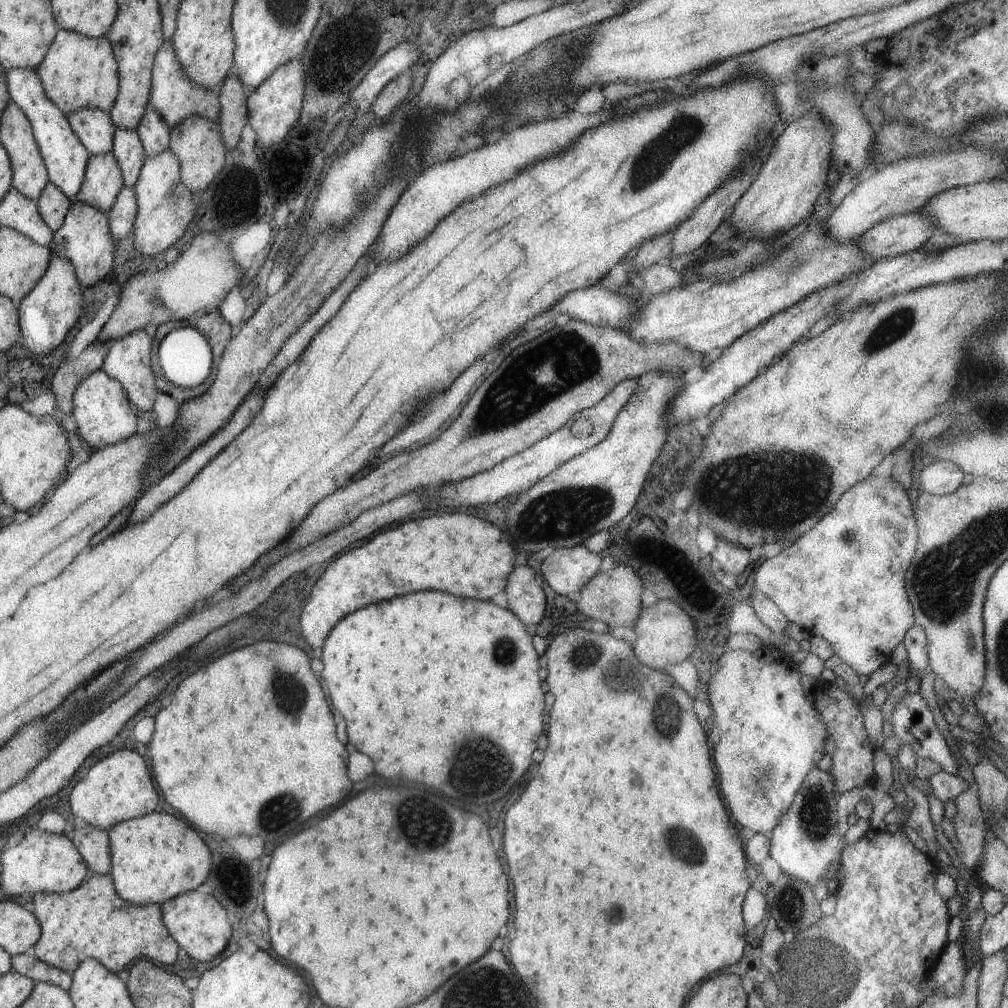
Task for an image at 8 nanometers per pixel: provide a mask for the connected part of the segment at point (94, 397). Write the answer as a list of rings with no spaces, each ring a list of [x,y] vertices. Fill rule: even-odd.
[[[103,369],[94,370],[90,376],[82,378],[75,389],[73,404],[71,425],[90,451],[114,446],[137,432],[137,412],[130,403],[124,386],[108,376]]]

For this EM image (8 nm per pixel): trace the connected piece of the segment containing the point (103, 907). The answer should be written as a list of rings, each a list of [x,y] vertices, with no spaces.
[[[95,873],[71,892],[36,892],[33,899],[33,914],[40,924],[41,938],[31,952],[12,955],[11,959],[13,971],[30,980],[48,982],[69,992],[72,974],[86,958],[98,960],[114,973],[140,956],[164,966],[172,966],[178,960],[180,947],[164,926],[160,905],[126,903],[113,888],[110,875]]]

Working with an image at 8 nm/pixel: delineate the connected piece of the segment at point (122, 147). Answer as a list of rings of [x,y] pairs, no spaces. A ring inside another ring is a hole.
[[[117,128],[112,154],[114,154],[114,158],[116,158],[118,166],[120,166],[124,186],[134,188],[146,160],[142,142],[138,138],[137,132]]]

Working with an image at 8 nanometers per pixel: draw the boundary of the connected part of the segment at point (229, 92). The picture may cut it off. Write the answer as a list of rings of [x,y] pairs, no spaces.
[[[231,73],[218,89],[221,106],[219,121],[220,132],[225,146],[234,149],[241,142],[240,134],[247,125],[249,116],[247,108],[248,92],[238,75]]]

